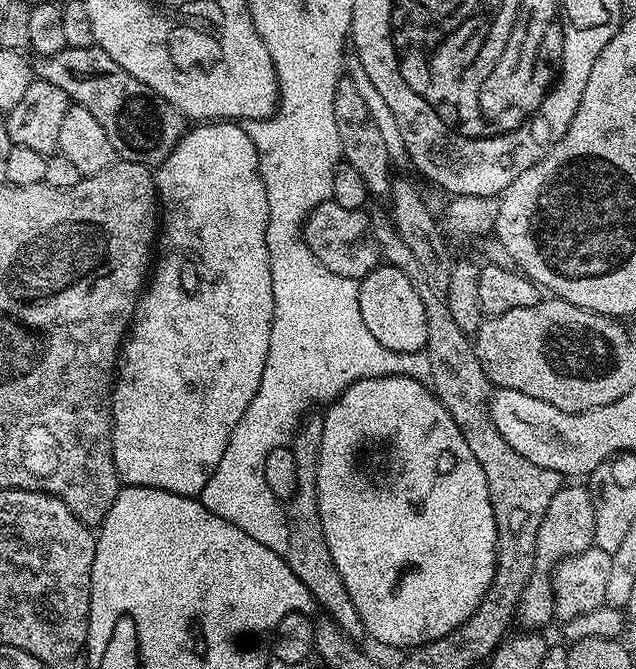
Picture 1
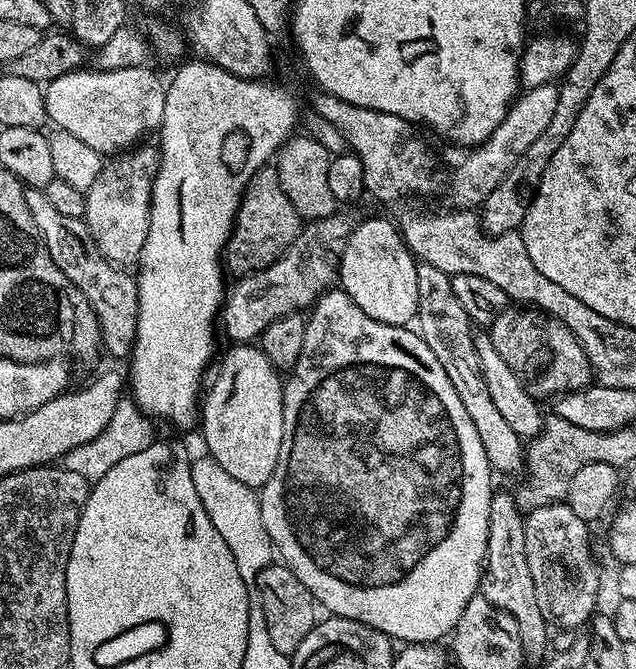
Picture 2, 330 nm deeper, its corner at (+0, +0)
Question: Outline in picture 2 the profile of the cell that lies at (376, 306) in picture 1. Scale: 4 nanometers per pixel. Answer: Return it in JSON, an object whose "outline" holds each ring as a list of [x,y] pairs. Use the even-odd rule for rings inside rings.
{"outline":[[[376,216],[355,225],[340,255],[339,287],[365,314],[390,326],[408,326],[418,310],[418,261],[404,241],[401,229]]]}

